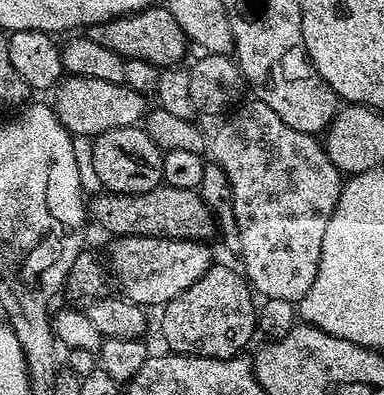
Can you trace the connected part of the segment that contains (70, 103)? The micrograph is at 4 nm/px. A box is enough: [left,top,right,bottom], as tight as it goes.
[51,75,147,138]

